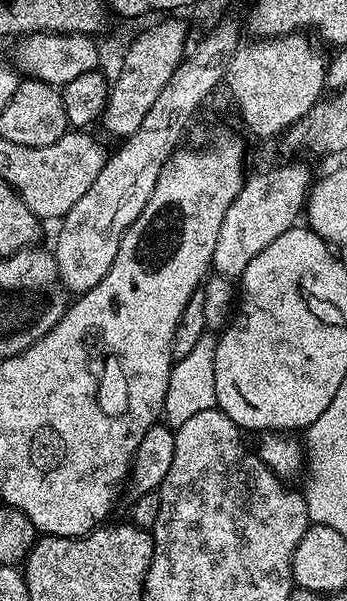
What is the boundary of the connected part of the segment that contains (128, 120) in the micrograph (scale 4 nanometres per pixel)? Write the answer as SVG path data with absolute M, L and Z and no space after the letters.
M160 18L157 24L149 26L132 40L132 45L124 52L124 65L120 68L120 77L111 81L108 89L108 101L104 107L102 125L112 136L127 138L142 126L150 106L154 106L162 86L170 82L170 74L184 61L188 28L176 18Z

